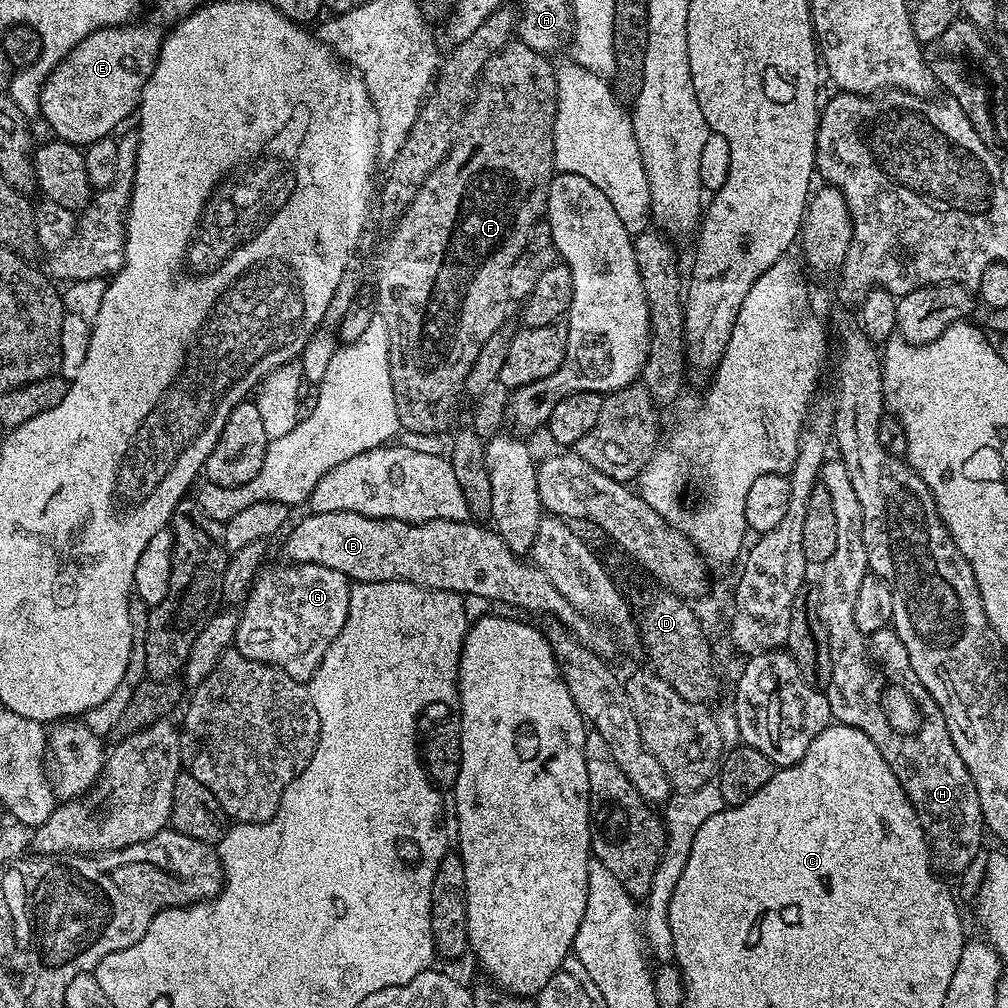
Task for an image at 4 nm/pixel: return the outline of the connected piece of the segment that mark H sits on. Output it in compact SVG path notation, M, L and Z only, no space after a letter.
M829 458L820 468L820 484L830 494L830 503L834 509L838 543L834 545L834 554L819 565L820 580L818 591L820 601L815 615L819 627L828 636L830 642L830 682L826 695L830 702L833 721L854 726L878 746L878 754L886 758L890 770L894 770L894 778L902 786L906 798L914 806L918 814L918 822L922 826L924 836L928 839L928 848L932 852L932 863L937 873L964 872L976 860L980 847L984 844L986 829L982 806L978 802L978 790L970 778L970 770L966 770L966 762L958 754L954 742L950 738L950 730L946 726L946 718L942 718L942 710L938 702L918 682L918 674L910 666L910 658L906 654L906 646L895 638L872 638L867 644L866 634L858 630L858 622L854 622L854 602L858 599L862 578L870 574L868 555L866 554L866 538L862 534L862 502L858 502L858 493L850 482L850 470L838 458Z

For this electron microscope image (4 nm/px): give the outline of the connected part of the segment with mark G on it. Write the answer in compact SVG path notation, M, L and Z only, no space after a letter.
M287 562L281 563L281 565L281 568L274 569L269 576L261 575L251 591L247 593L242 604L244 612L239 613L240 621L236 627L234 648L246 658L274 666L278 670L290 674L290 678L295 680L308 682L318 670L326 650L330 650L330 642L334 642L334 638L338 638L338 630L342 630L342 626L346 626L352 584L348 577L330 566Z

